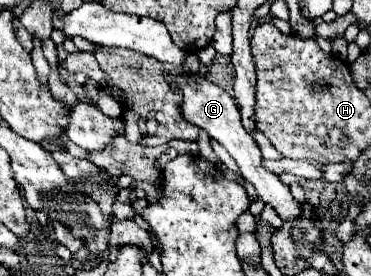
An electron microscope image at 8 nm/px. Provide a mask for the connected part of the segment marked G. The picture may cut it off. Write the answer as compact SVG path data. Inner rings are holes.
M172 74L172 78L168 78L172 82L172 88L182 92L182 102L180 102L180 112L184 114L186 122L190 122L192 126L198 126L202 130L206 130L210 134L210 138L218 140L228 152L230 156L238 162L242 176L256 188L260 200L268 206L272 206L276 210L276 214L284 220L284 222L296 222L302 216L302 208L300 204L292 198L288 186L270 170L266 170L262 166L262 154L258 144L254 142L254 138L244 130L242 120L240 120L240 112L236 106L236 100L220 86L208 82L204 76L196 78L196 84L188 84L188 78L184 74Z

